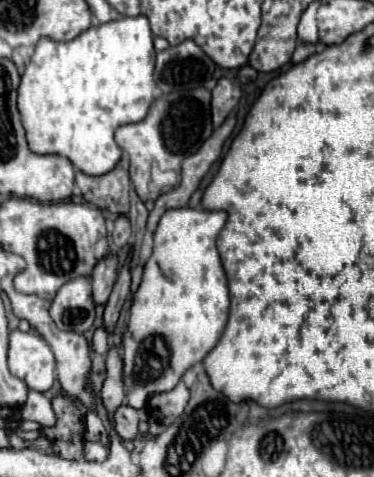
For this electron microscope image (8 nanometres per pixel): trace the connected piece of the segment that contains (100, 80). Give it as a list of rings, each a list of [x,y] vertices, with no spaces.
[[[145,16],[119,18],[101,26],[91,26],[81,36],[69,42],[55,42],[41,38],[35,46],[31,62],[21,74],[19,84],[19,112],[27,132],[29,148],[35,154],[57,154],[73,162],[77,170],[89,176],[103,176],[111,172],[121,160],[121,148],[115,144],[113,134],[123,124],[133,124],[145,118],[151,102],[155,100],[153,84],[155,48],[149,22]]]

